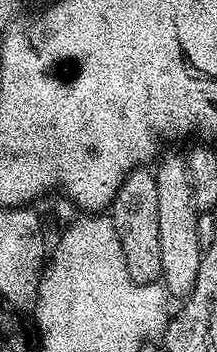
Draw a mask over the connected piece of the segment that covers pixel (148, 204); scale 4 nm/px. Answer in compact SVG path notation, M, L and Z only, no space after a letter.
M149 168L133 170L123 180L113 198L111 221L117 233L125 267L138 284L153 284L160 279L159 260L159 192L154 171Z

